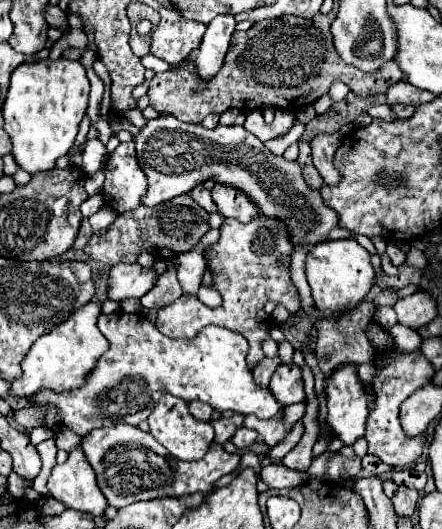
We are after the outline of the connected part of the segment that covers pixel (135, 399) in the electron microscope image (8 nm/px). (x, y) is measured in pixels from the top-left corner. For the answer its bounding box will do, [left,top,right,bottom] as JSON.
[28,309,282,437]

